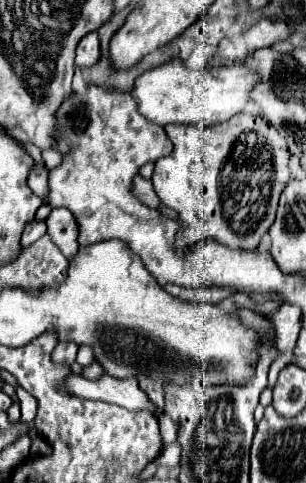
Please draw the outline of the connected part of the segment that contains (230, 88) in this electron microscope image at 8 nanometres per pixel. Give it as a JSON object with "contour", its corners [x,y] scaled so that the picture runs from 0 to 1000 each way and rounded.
{"contour":[[[552,124],[441,166],[435,199],[461,215],[461,232],[487,240],[507,257],[663,257],[703,261],[729,257],[768,236],[801,228],[801,215],[820,207],[820,186],[846,174],[853,157],[807,137],[761,133],[761,141],[676,141],[676,145],[618,145],[598,141],[592,124]]]}

